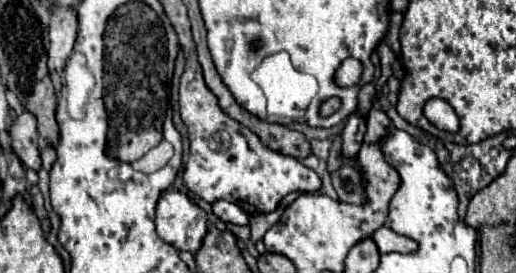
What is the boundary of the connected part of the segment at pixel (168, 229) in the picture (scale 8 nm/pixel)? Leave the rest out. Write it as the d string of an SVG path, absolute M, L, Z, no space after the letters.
M168 188L156 204L158 236L178 250L196 252L206 234L206 212L196 206L188 194Z

